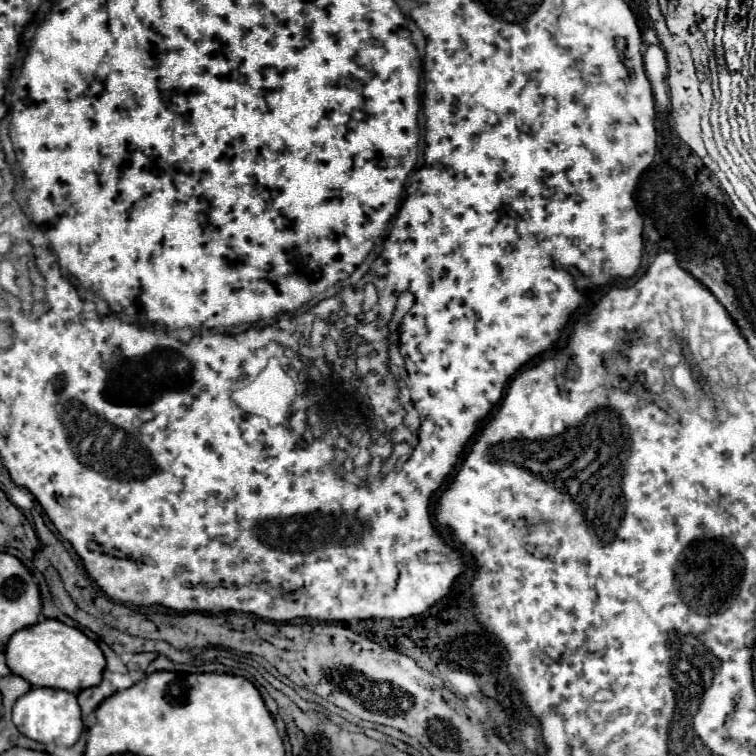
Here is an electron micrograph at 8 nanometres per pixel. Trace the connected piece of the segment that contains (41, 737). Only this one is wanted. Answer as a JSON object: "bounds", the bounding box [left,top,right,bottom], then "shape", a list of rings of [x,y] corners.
{"bounds":[13,687,83,747],"shape":[[[33,687],[31,691],[27,691],[27,695],[23,695],[23,699],[17,699],[13,707],[13,723],[25,737],[33,741],[55,743],[63,747],[75,745],[83,731],[77,695],[49,687]]]}

